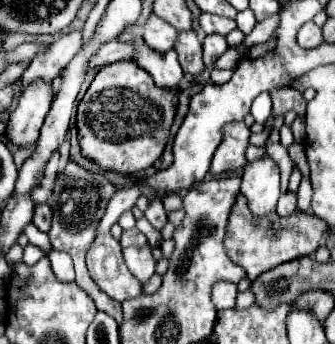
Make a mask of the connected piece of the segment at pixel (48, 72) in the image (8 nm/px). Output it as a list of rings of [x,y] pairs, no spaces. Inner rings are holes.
[[[72,30],[62,38],[58,38],[58,42],[54,42],[46,54],[34,58],[30,66],[24,70],[22,88],[26,88],[30,80],[38,80],[38,78],[52,82],[80,48],[82,48],[82,30]]]

